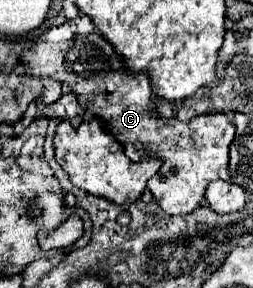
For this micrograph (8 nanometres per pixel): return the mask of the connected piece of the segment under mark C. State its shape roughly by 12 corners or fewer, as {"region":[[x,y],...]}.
{"region":[[99,32],[37,42],[27,74],[69,84],[149,180],[171,216],[229,180],[233,122],[163,124],[145,72]]}

